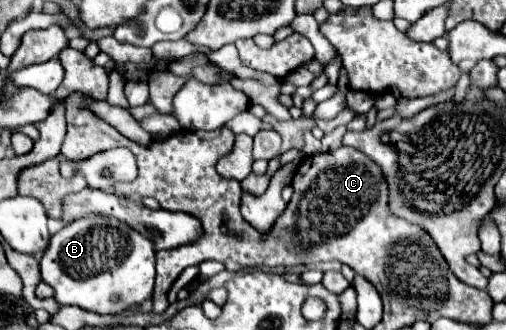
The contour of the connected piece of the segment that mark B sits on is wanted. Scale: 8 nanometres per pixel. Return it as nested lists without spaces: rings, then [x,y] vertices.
[[[84,216],[82,220],[74,220],[74,224],[66,224],[50,238],[50,246],[40,260],[42,280],[54,288],[54,298],[58,304],[74,304],[84,310],[112,314],[128,310],[132,304],[142,304],[152,298],[154,278],[156,278],[156,250],[152,240],[146,240],[140,232],[114,220],[112,216]]]

